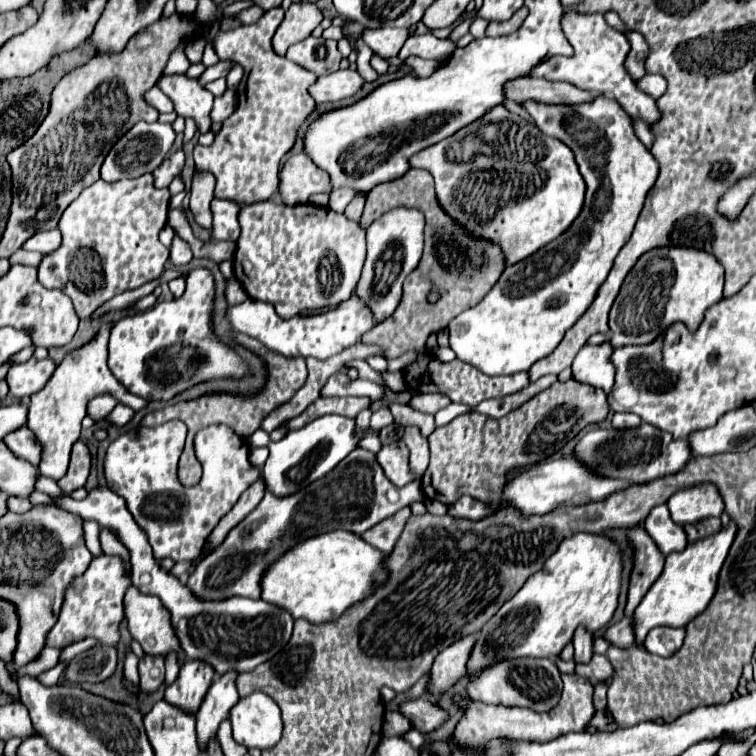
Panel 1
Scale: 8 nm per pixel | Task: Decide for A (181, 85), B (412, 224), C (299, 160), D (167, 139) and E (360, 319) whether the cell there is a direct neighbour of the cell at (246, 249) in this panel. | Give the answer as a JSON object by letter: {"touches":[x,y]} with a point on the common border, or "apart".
{"A":"apart","B":{"touches":[364,259]},"C":{"touches":[295,204]},"D":"apart","E":{"touches":[276,310]}}

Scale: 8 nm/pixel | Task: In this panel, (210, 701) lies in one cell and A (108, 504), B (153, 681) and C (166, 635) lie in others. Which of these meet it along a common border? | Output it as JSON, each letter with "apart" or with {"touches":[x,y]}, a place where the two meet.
{"A":{"touches":[228,671]},"B":"apart","C":"apart"}

